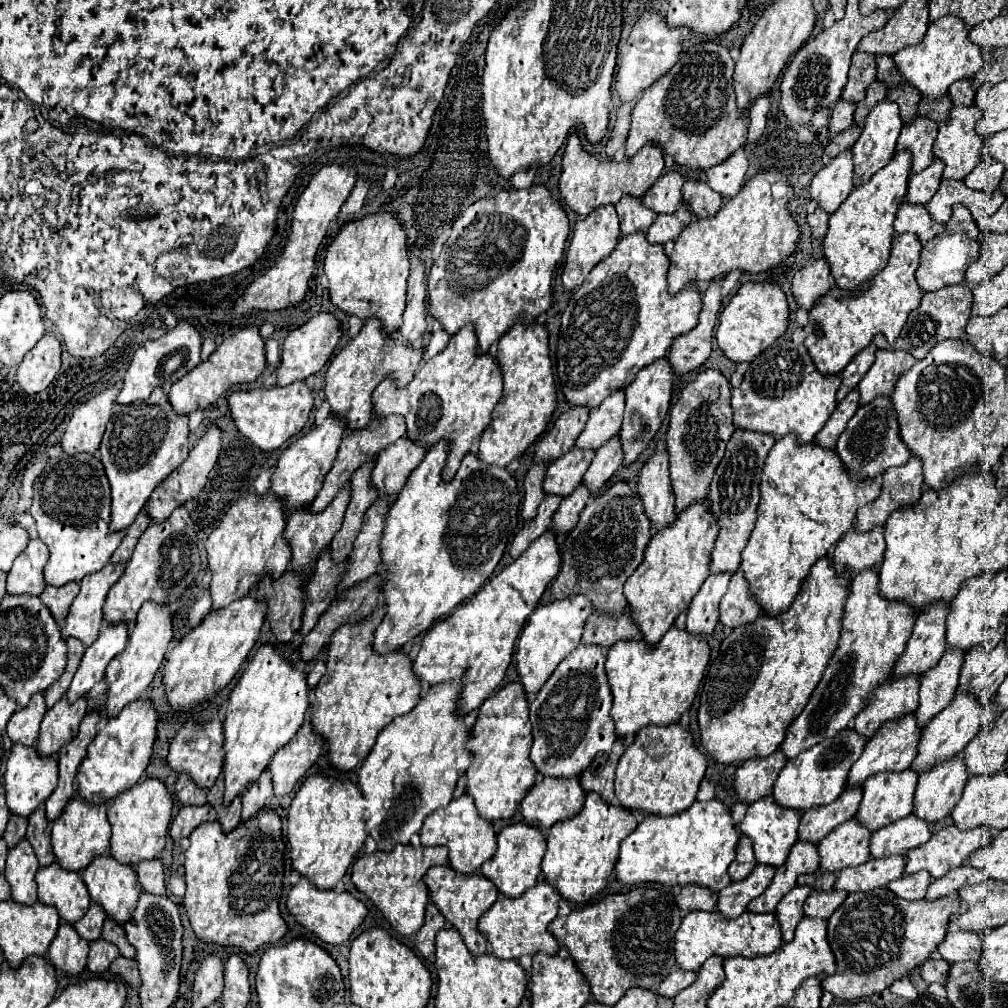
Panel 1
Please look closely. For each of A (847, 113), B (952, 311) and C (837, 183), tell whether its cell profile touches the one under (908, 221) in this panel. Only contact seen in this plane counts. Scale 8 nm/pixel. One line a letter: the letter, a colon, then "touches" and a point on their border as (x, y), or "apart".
A: apart
B: apart
C: apart

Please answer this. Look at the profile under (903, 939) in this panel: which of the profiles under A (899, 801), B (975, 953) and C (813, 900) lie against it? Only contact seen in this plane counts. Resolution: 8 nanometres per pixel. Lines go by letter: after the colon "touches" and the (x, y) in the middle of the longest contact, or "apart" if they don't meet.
A: apart
B: touches (941, 941)
C: touches (839, 907)

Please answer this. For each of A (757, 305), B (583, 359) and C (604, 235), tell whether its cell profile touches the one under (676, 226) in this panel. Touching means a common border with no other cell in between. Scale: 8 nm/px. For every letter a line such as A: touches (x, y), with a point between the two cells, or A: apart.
A: apart
B: touches (651, 241)
C: apart

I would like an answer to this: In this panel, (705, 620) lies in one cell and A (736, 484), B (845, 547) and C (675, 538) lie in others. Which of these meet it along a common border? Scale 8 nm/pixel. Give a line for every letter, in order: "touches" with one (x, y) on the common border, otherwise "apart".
A: touches (722, 571)
B: apart
C: touches (698, 590)

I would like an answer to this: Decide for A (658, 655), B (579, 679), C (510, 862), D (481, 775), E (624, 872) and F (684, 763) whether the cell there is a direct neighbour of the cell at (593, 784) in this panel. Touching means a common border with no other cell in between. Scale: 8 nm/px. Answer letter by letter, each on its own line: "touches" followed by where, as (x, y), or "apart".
A: touches (623, 738)
B: touches (612, 746)
C: apart
D: apart
E: apart
F: touches (614, 774)

